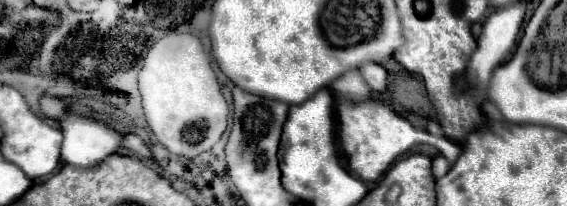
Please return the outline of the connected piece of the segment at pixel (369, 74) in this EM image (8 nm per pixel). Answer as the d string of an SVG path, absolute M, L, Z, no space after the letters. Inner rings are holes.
M364 63L358 69L364 77L364 81L374 89L374 91L384 91L386 89L386 71L378 63Z

